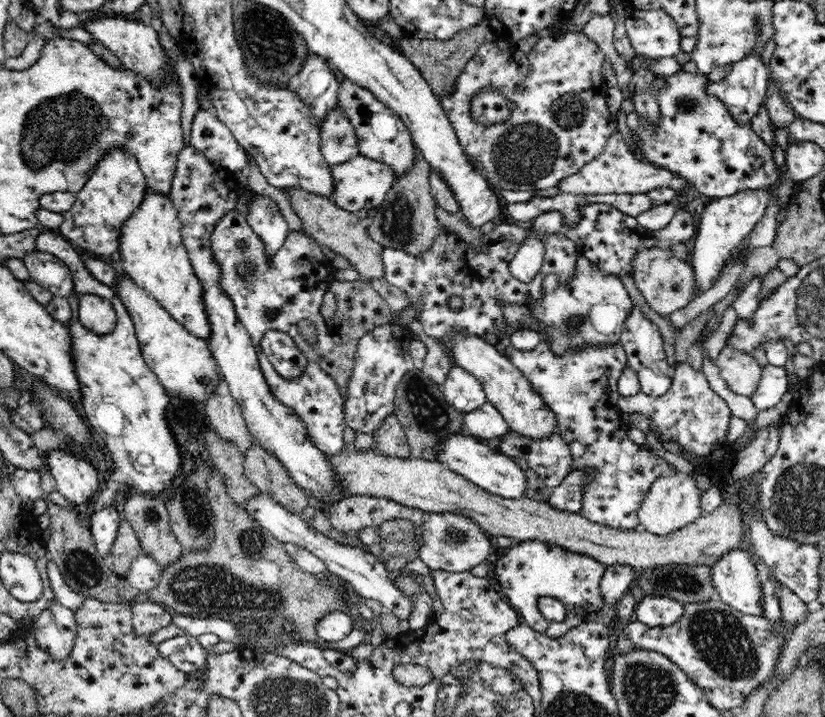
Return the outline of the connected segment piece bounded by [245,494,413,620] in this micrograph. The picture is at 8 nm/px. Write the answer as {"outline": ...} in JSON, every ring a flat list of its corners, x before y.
{"outline":[[256,494,254,498,250,498,246,502,245,511,246,514,256,519,262,528,268,530,281,544,292,543,301,546,309,550,315,557,320,558,326,564,330,574,340,578,340,580,347,581,359,596,362,596,364,599,372,598,372,600,379,600,385,610,394,613,400,620,409,620,413,605,411,596,405,598,405,595,401,594,401,590,392,582,392,576,384,567,384,563,380,563,379,559,368,550,346,546,336,542,334,539,328,538,325,534,312,528,308,521,304,520,300,515,296,516,288,512,275,500,272,500,270,495]]}

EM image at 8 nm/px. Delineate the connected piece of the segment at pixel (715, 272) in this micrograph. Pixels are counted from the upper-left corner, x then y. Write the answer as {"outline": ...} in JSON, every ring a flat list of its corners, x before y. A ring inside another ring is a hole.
{"outline":[[768,187,756,190,741,190,732,196,712,199,701,214,698,231,694,238,694,249,691,265,694,267,694,277,697,282,697,296,712,288,731,258,734,247,755,227,764,216,768,206,770,191]]}

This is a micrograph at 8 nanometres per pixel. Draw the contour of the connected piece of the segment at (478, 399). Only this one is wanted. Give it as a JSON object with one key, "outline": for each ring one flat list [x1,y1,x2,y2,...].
{"outline":[[457,365,450,368,440,389,447,403,464,414,480,408,488,401,480,381]]}

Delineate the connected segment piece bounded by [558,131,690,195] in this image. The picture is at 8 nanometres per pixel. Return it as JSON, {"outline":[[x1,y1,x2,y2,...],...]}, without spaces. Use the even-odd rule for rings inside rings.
{"outline":[[616,131,608,139,604,152,594,160,587,162,578,174,559,181,558,188,562,193,570,194,622,194,622,193,647,193,649,190,670,187,677,191,685,186,690,186,686,179,674,174,668,169,663,169,640,159,635,150,629,149,622,135]]}

